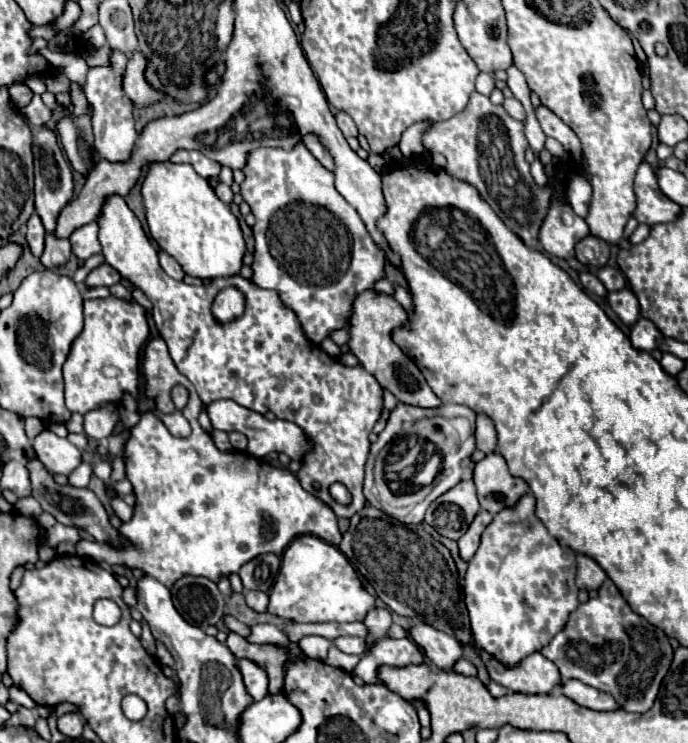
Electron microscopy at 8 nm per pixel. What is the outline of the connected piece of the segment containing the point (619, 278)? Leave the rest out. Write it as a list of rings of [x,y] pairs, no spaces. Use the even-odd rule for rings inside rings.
[[[602,266],[602,268],[598,270],[597,276],[610,292],[612,292],[612,290],[622,290],[622,288],[626,288],[626,276],[624,276],[618,268]]]

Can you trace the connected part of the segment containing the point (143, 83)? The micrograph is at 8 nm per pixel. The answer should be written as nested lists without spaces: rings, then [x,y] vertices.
[[[136,52],[134,56],[130,56],[122,78],[122,90],[130,98],[134,108],[148,108],[158,104],[162,98],[166,98],[166,94],[162,94],[152,84],[148,84],[144,76],[146,68],[148,68],[146,56],[142,52]]]

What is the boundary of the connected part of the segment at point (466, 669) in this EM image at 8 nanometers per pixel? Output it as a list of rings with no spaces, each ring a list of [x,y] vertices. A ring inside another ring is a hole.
[[[460,658],[460,660],[456,662],[456,668],[454,668],[454,672],[458,672],[458,674],[464,674],[464,676],[476,676],[476,674],[478,674],[476,666],[474,666],[470,660],[466,660],[466,658]]]

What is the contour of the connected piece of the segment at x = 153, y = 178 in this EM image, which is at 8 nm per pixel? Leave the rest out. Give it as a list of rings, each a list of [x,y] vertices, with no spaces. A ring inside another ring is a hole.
[[[150,162],[142,182],[142,196],[152,238],[178,260],[186,274],[202,280],[238,274],[246,252],[238,220],[216,196],[208,180],[196,174],[190,164]]]

